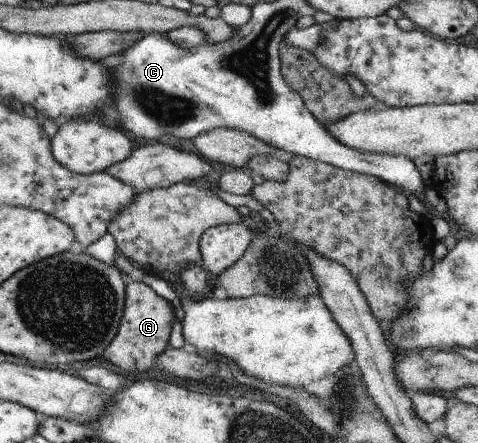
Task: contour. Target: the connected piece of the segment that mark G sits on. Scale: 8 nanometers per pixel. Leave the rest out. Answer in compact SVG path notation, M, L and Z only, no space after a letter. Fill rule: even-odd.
M128 280L125 286L123 317L114 340L103 352L104 358L114 366L135 374L152 368L161 352L170 346L170 330L175 320L173 309L172 303L160 297L150 286Z

